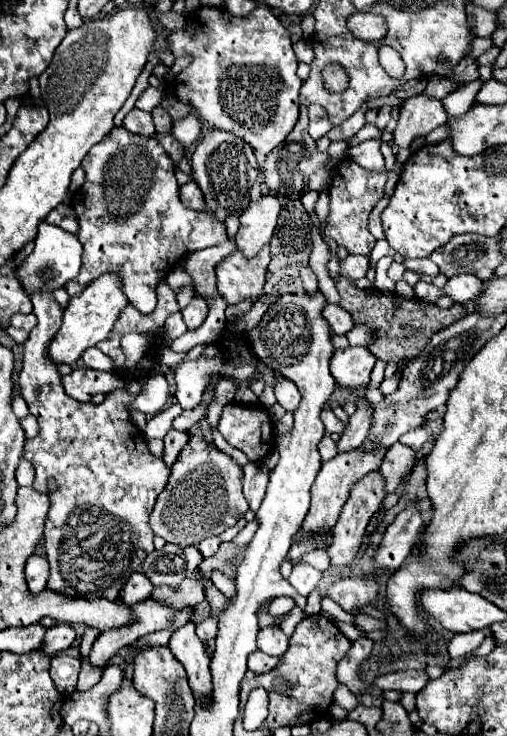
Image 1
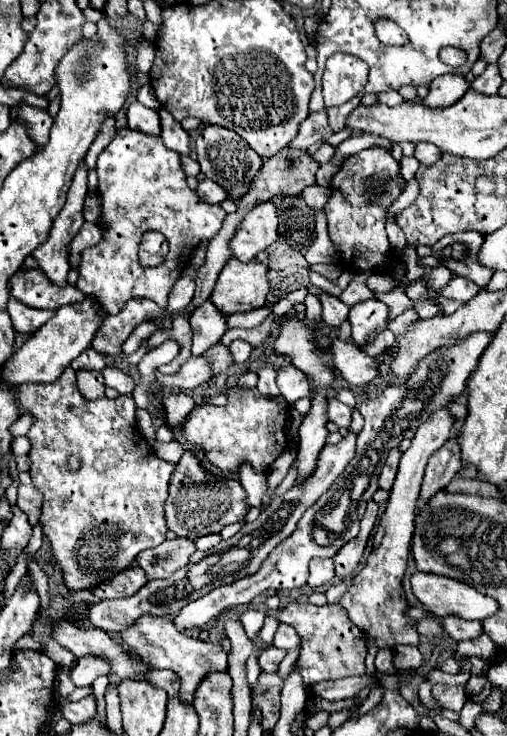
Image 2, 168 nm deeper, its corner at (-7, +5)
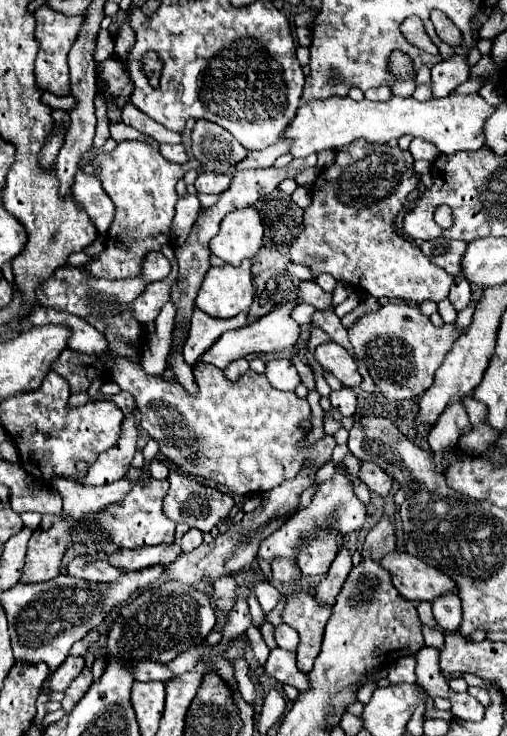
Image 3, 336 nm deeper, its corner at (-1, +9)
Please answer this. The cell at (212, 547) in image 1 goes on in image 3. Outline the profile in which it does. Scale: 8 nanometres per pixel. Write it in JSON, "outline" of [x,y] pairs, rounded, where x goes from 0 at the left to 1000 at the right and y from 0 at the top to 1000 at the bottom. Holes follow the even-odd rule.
{"outline":[[[375,719],[363,730],[359,730],[359,735],[355,735],[355,740],[359,740],[359,746],[363,749],[379,749],[379,746],[387,746],[391,740],[398,740],[402,735],[398,735],[398,724],[391,721],[391,719]]]}

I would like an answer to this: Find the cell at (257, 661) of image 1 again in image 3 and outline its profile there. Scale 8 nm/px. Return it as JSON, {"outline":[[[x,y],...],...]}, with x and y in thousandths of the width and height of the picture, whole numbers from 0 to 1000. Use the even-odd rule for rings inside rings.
{"outline":[[[552,879],[536,882],[529,890],[529,898],[521,901],[521,912],[548,923],[552,928],[568,928],[576,933],[584,933],[588,939],[607,939],[611,936],[611,923],[604,914],[588,912],[584,906],[584,887],[560,885]]]}

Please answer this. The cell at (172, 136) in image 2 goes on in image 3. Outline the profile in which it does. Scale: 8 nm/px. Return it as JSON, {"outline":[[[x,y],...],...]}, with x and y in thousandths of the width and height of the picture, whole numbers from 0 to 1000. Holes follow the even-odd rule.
{"outline":[[[320,194],[320,197],[316,197],[316,208],[320,208],[331,219],[343,219],[343,221],[367,221],[367,219],[371,219],[371,211],[367,211],[367,202],[363,202],[359,194],[351,194],[351,197]]]}

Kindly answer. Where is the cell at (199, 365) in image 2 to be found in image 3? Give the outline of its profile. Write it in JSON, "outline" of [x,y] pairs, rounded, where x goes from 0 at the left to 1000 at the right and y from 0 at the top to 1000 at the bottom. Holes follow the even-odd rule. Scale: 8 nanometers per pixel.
{"outline":[[[584,409],[564,412],[548,420],[540,420],[536,425],[529,425],[525,431],[505,433],[501,439],[489,439],[489,442],[481,442],[473,447],[462,447],[462,450],[446,450],[406,480],[398,480],[398,485],[391,490],[406,493],[406,496],[422,496],[430,501],[446,501],[450,493],[465,490],[465,488],[477,488],[493,480],[536,480],[536,477],[556,477],[556,474],[580,469],[588,455],[592,455],[588,439],[572,431],[572,423],[576,423],[580,414],[584,414]]]}

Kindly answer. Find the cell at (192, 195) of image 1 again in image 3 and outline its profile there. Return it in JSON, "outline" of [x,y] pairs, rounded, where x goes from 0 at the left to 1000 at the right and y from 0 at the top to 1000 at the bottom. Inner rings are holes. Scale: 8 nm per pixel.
{"outline":[[[402,235],[387,243],[383,254],[391,262],[422,262],[434,265],[454,254],[458,240],[454,238],[438,238],[438,235]]]}

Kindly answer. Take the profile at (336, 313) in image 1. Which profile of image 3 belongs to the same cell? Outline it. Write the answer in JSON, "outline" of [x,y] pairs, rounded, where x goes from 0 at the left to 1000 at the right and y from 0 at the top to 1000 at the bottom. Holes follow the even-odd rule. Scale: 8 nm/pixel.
{"outline":[[[596,382],[588,395],[596,395],[592,398],[596,409],[607,412],[607,414],[615,414],[615,417],[623,417],[627,423],[643,423],[643,420],[659,417],[655,414],[655,401],[643,398],[643,395],[635,395],[631,387],[619,385],[619,382]]]}

